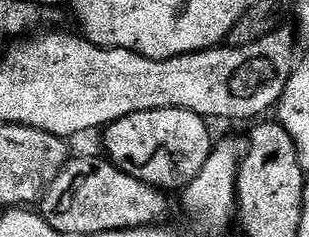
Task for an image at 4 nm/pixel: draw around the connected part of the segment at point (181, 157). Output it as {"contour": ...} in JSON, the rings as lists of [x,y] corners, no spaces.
{"contour":[[[168,108],[167,110],[151,110],[150,112],[136,112],[127,118],[119,118],[114,124],[104,129],[105,152],[109,163],[114,164],[120,172],[126,172],[152,188],[170,190],[177,188],[184,190],[193,179],[203,170],[203,162],[213,153],[215,136],[209,133],[206,117],[195,114],[191,110]]]}

